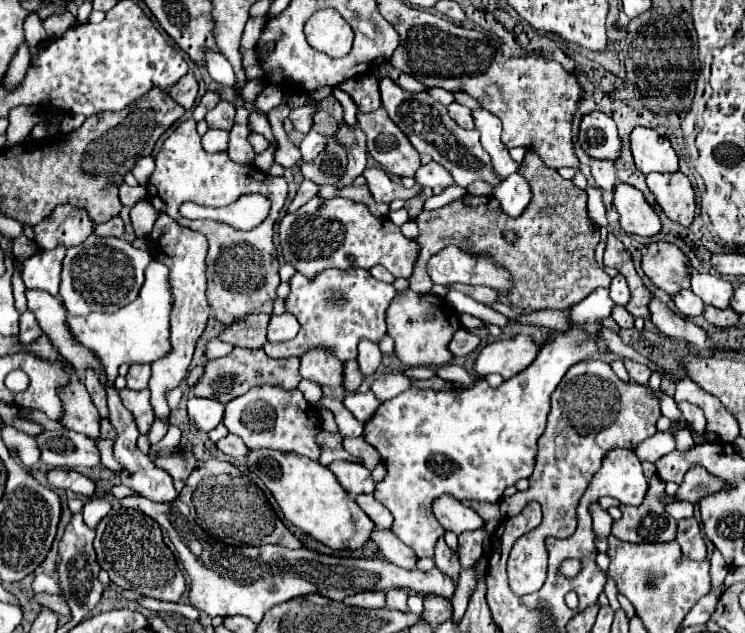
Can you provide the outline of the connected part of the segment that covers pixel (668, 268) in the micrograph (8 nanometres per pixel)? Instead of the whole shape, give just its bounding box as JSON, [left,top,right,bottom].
[641,241,691,297]

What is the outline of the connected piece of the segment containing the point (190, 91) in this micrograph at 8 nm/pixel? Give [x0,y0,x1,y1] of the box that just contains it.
[169,71,199,111]

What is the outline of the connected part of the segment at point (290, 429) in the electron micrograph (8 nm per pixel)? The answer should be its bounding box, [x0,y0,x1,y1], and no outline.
[223,385,321,459]

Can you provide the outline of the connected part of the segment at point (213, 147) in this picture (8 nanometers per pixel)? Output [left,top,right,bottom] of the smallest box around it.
[203,129,229,153]

